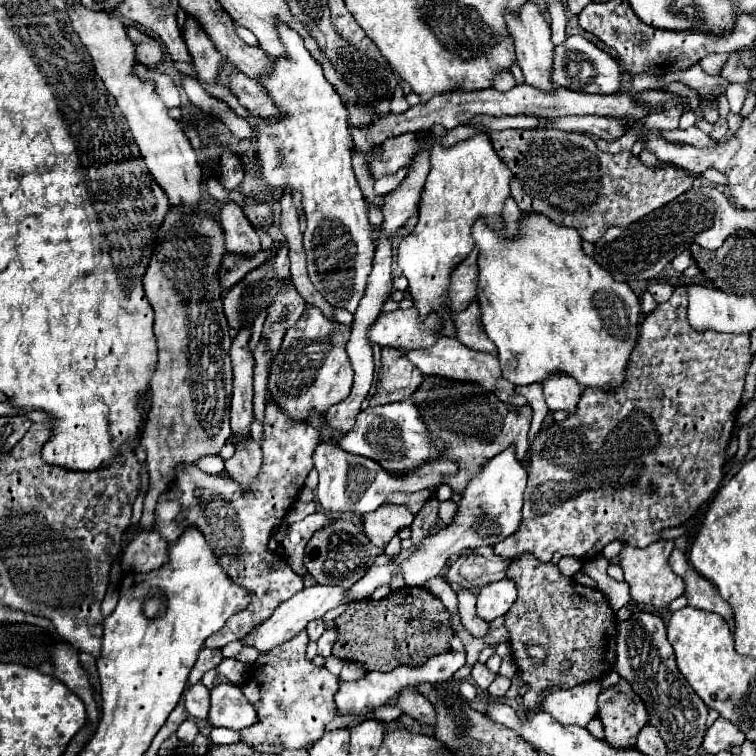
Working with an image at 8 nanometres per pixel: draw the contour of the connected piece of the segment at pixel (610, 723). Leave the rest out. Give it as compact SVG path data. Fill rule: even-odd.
M610 690L600 692L598 696L598 716L604 726L604 742L616 750L636 746L636 736L646 726L646 708L636 696L632 696L634 704L630 704L628 696L628 692L616 692L610 696Z

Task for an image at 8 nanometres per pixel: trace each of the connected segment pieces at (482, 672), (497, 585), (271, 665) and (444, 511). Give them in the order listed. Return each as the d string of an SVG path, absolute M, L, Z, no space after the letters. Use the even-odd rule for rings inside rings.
M474 664L472 668L472 678L474 678L474 684L478 686L480 692L486 692L488 686L494 682L496 674L492 674L484 664Z
M508 578L486 584L478 594L476 604L476 616L484 622L492 622L508 612L508 608L516 600L516 586L514 582L508 582Z
M306 632L296 634L290 642L276 646L274 650L262 654L254 664L250 682L242 686L242 692L254 708L258 710L258 726L242 730L244 744L274 744L280 748L306 748L322 738L324 726L336 716L334 694L338 690L338 678L332 676L324 666L316 668L306 658L308 636Z
M448 500L448 502L440 502L440 520L444 524L450 524L456 516L456 502Z

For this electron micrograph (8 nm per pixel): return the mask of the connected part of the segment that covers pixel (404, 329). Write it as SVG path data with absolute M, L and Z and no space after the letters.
M398 308L390 314L380 314L380 318L376 318L376 322L372 324L368 338L380 348L424 350L438 340L438 334L434 334L430 328L432 324L426 324L426 328L418 324L416 308Z

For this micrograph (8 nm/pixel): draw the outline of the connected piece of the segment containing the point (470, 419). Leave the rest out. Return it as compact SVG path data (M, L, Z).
M426 376L420 390L412 394L412 398L420 406L420 414L428 426L428 430L442 438L446 444L446 460L456 460L462 470L458 472L458 478L450 478L450 486L454 492L462 494L466 490L466 484L478 474L478 470L492 460L502 450L514 446L516 458L524 462L528 444L526 436L530 430L532 420L532 408L530 406L508 406L498 402L494 394L486 394L480 386L474 384L462 384L462 382L446 382L444 378Z

